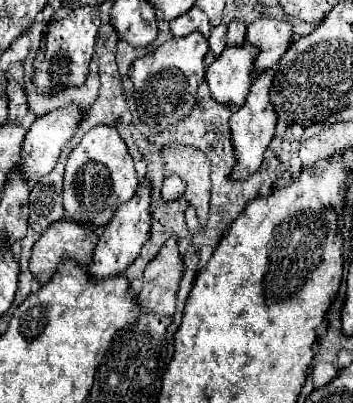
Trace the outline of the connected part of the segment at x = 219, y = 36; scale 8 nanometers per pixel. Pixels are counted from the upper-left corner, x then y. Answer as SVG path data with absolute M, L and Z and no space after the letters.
M225 23L211 29L211 35L209 35L207 41L209 41L209 49L211 49L211 53L215 57L219 57L223 53L223 49L225 49L225 35L227 35L227 25Z

